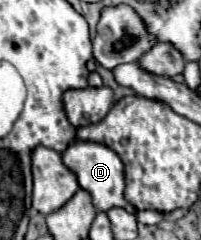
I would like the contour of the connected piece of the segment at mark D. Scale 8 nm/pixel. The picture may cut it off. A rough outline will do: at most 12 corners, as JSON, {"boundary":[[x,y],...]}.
{"boundary":[[74,140],[62,160],[96,210],[124,200],[124,166],[104,144]]}

